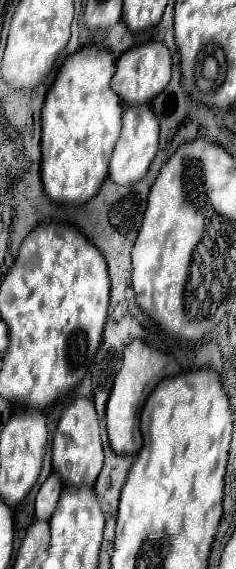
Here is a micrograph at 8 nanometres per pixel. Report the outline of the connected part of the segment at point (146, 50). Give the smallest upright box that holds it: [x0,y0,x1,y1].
[111,40,171,106]

